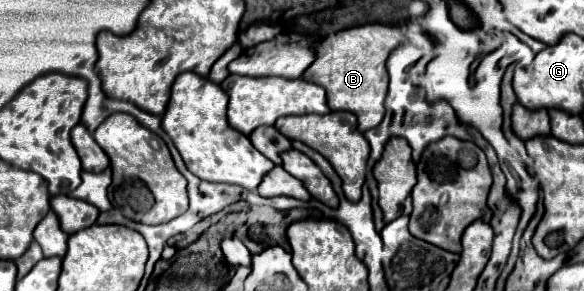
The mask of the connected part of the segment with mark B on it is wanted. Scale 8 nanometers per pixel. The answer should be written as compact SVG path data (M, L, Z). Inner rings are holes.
M362 24L330 34L316 46L316 60L302 74L308 82L324 86L330 110L348 110L358 116L360 130L376 128L384 118L384 101L388 92L386 60L406 40L402 26ZM346 36L352 36L346 46Z

